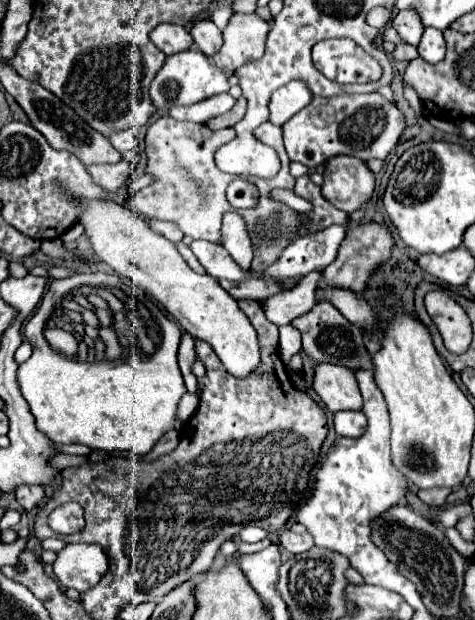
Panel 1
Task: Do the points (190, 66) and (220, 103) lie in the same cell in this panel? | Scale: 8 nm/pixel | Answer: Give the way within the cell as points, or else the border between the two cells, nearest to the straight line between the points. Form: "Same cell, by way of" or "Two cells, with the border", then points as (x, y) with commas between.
Two cells, with the border (169, 111), (170, 108), (176, 106), (191, 106), (216, 94), (229, 92)

